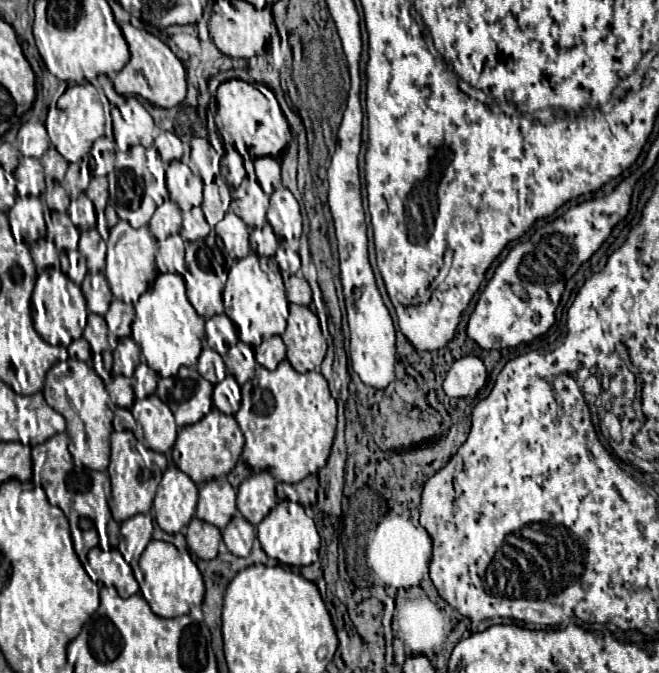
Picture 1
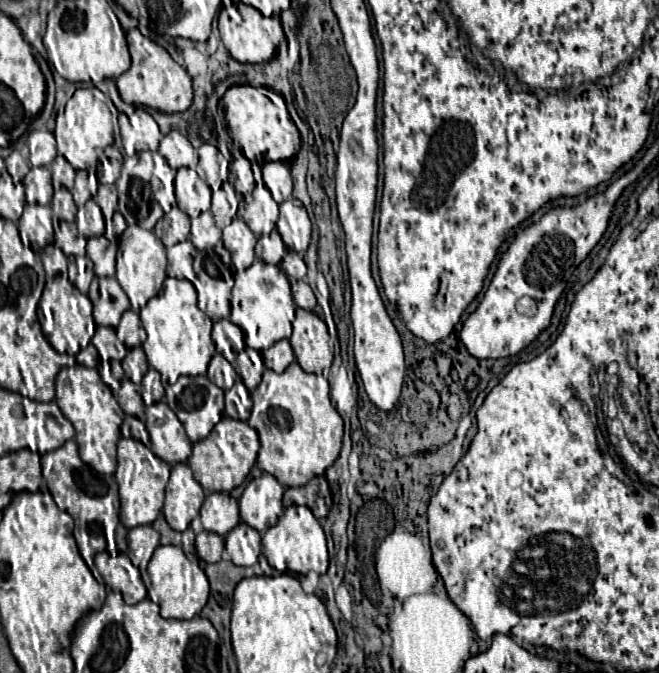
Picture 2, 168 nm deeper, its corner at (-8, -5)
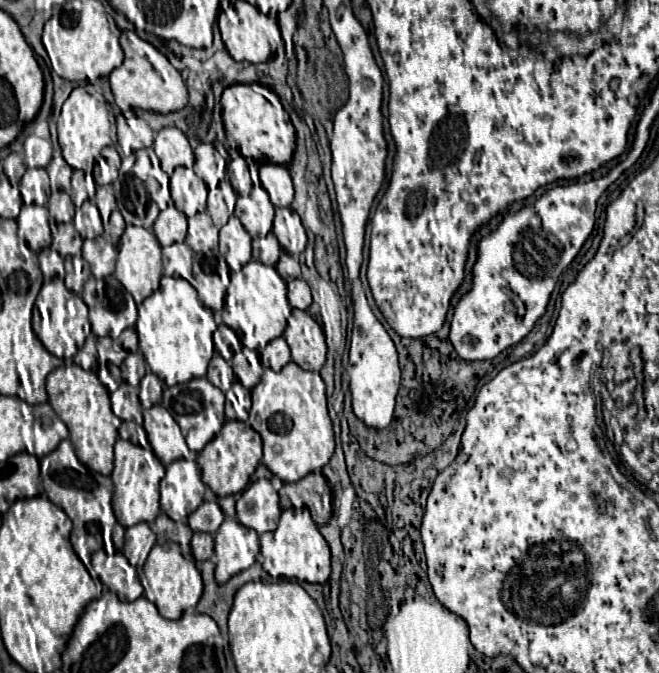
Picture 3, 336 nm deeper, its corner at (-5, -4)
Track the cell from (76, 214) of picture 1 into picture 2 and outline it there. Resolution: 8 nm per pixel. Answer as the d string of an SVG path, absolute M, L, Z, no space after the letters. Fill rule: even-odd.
M91 199L81 207L78 208L75 218L78 231L86 238L103 235L105 221L98 204ZM81 207L84 207L82 212Z

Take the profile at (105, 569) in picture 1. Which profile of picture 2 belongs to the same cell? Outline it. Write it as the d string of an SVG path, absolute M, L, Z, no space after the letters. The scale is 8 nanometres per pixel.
M108 521L108 529L103 529L107 547L96 557L94 555L94 567L89 569L99 583L104 580L110 589L122 593L128 605L134 605L146 599L146 587L142 583L140 571L132 565L128 555L124 555L120 551L120 545L116 543L116 527L118 525L112 525L112 521Z

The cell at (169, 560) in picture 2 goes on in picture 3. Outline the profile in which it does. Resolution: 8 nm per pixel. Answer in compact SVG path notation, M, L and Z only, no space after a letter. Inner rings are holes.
M173 542L169 544L155 544L153 552L147 554L147 562L136 568L141 584L144 588L144 596L159 608L159 614L167 620L181 618L187 610L195 608L203 594L203 582L201 574L195 568L193 558L189 560L181 554L180 547ZM145 563L145 564L144 564ZM141 573L145 578L141 578Z

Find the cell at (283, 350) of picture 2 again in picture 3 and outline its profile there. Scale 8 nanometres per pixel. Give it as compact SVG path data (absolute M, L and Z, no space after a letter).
M275 338L275 340L271 340L271 342L261 350L261 358L263 358L265 366L269 366L271 370L279 372L279 370L291 360L291 356L289 356L289 346L287 346L285 338Z

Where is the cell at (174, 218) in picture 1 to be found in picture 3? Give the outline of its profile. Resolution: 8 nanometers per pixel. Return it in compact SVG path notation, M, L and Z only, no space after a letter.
M171 204L167 210L159 214L157 224L153 224L153 232L161 246L183 242L187 234L187 218Z

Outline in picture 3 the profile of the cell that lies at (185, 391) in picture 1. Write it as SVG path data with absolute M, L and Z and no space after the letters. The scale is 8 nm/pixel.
M195 378L185 384L175 384L173 388L169 388L169 386L163 388L161 404L169 410L169 414L175 418L175 422L181 426L187 446L193 452L199 452L207 442L211 442L219 434L219 430L225 422L225 414L223 414L225 394L219 388L215 388L207 378Z

